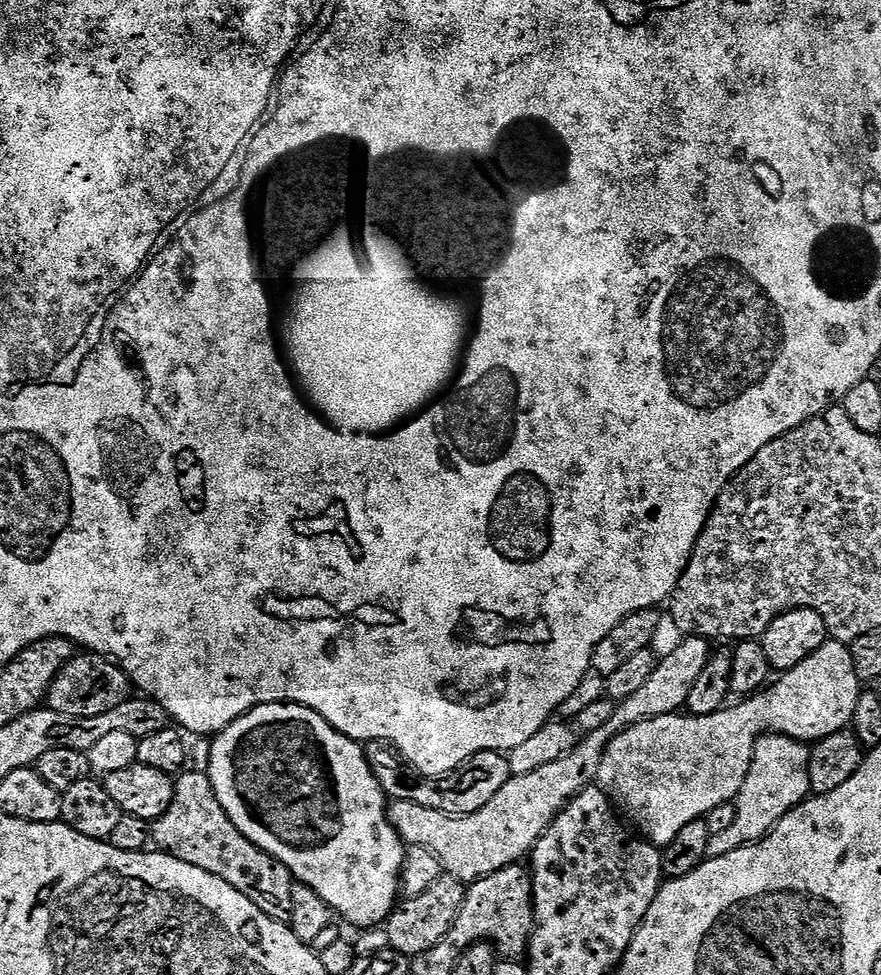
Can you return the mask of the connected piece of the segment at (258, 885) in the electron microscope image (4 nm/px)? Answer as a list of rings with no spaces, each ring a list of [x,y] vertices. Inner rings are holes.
[[[181,771],[175,781],[174,802],[170,802],[170,810],[166,810],[162,818],[151,821],[151,843],[161,852],[230,882],[234,890],[249,896],[262,914],[275,920],[291,921],[290,898],[294,877],[289,868],[267,856],[240,833],[234,822],[230,822],[214,794],[207,771]]]

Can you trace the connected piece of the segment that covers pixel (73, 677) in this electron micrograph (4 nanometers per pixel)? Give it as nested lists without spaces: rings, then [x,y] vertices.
[[[76,654],[50,682],[46,707],[77,722],[95,722],[98,714],[107,714],[114,706],[122,706],[130,698],[130,681],[119,664],[107,656]]]

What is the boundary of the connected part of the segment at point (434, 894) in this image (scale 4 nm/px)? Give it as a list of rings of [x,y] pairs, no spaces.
[[[441,874],[438,882],[434,882],[430,890],[418,894],[418,898],[407,898],[397,903],[386,921],[389,949],[411,958],[426,954],[426,950],[438,946],[438,942],[446,938],[450,926],[454,926],[454,918],[458,918],[458,910],[462,910],[465,891],[465,881]]]

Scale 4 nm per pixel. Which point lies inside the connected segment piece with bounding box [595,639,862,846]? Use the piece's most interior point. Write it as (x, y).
(667, 772)

